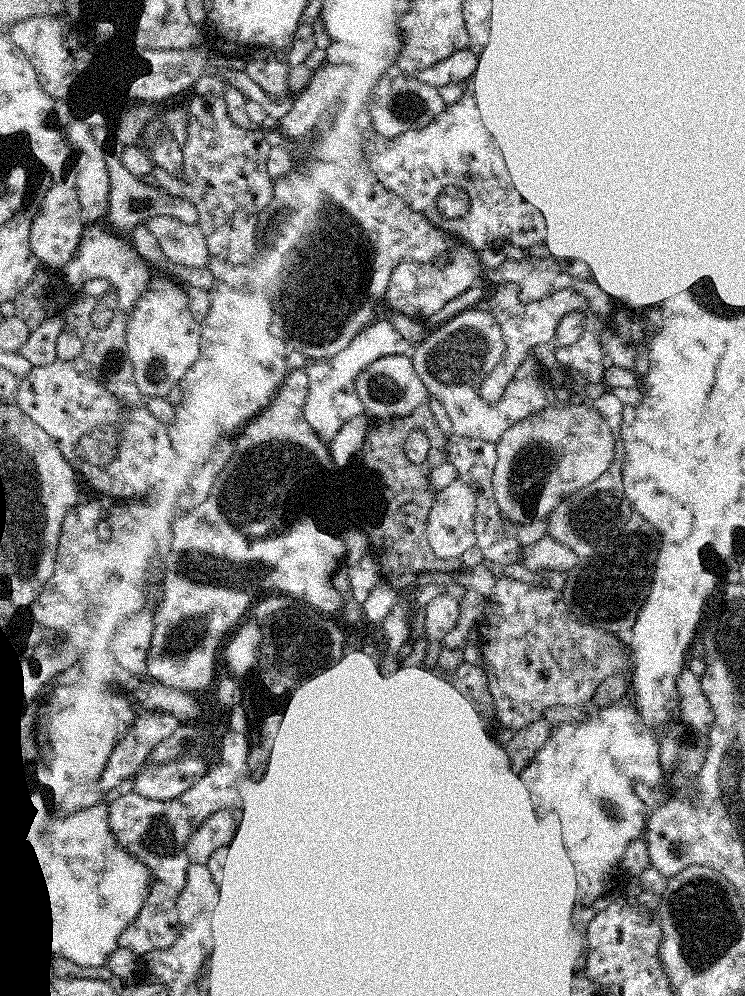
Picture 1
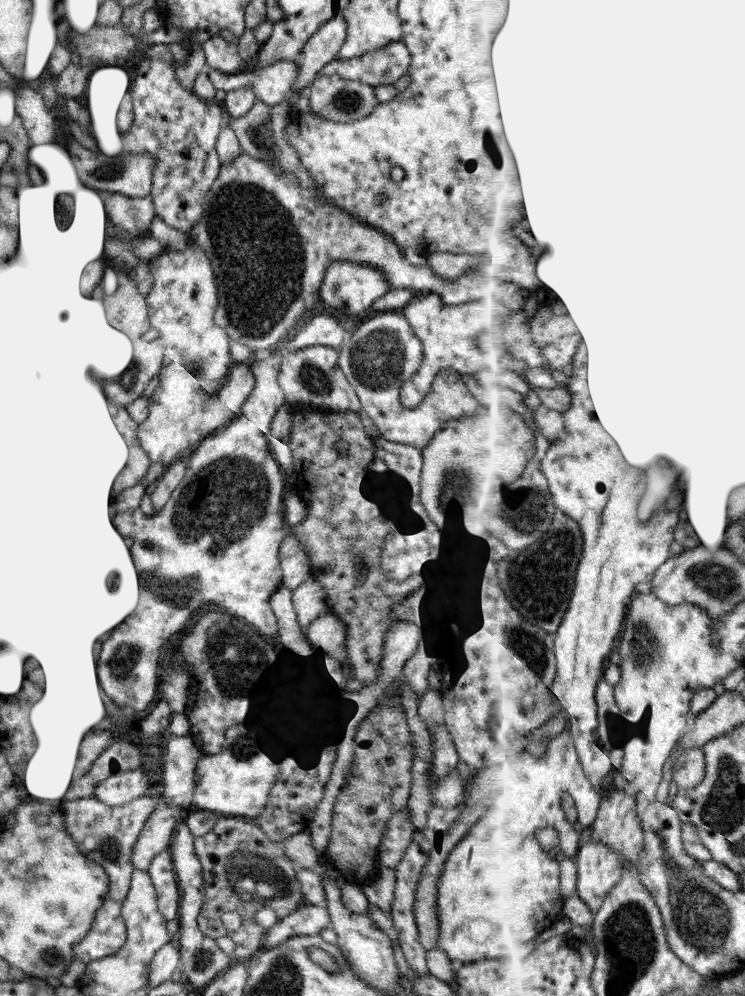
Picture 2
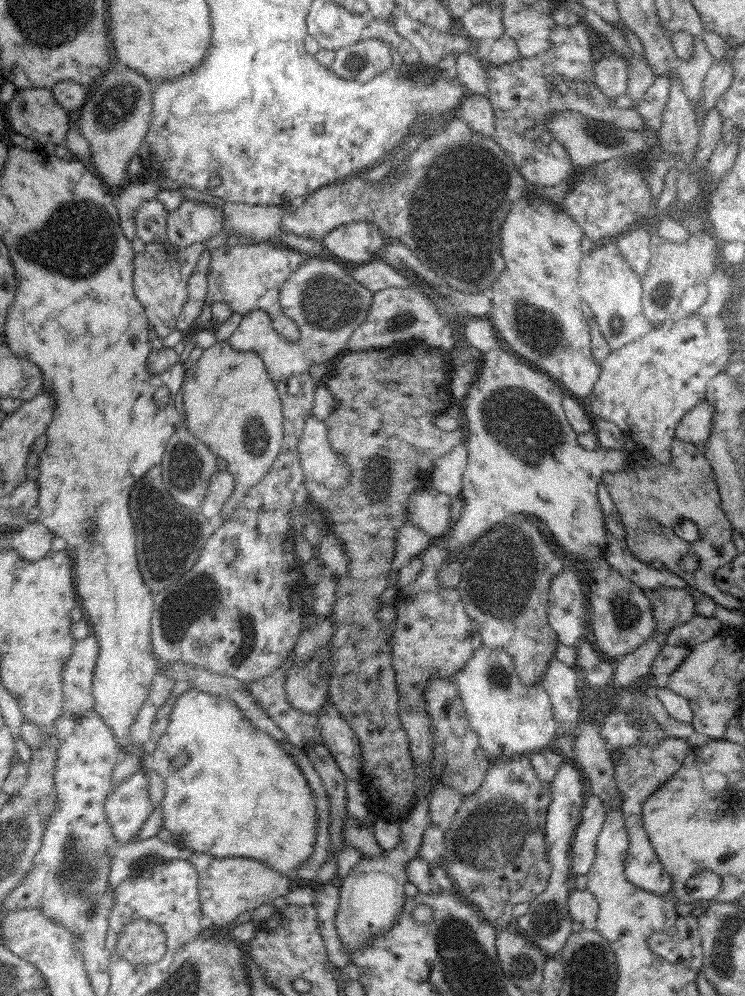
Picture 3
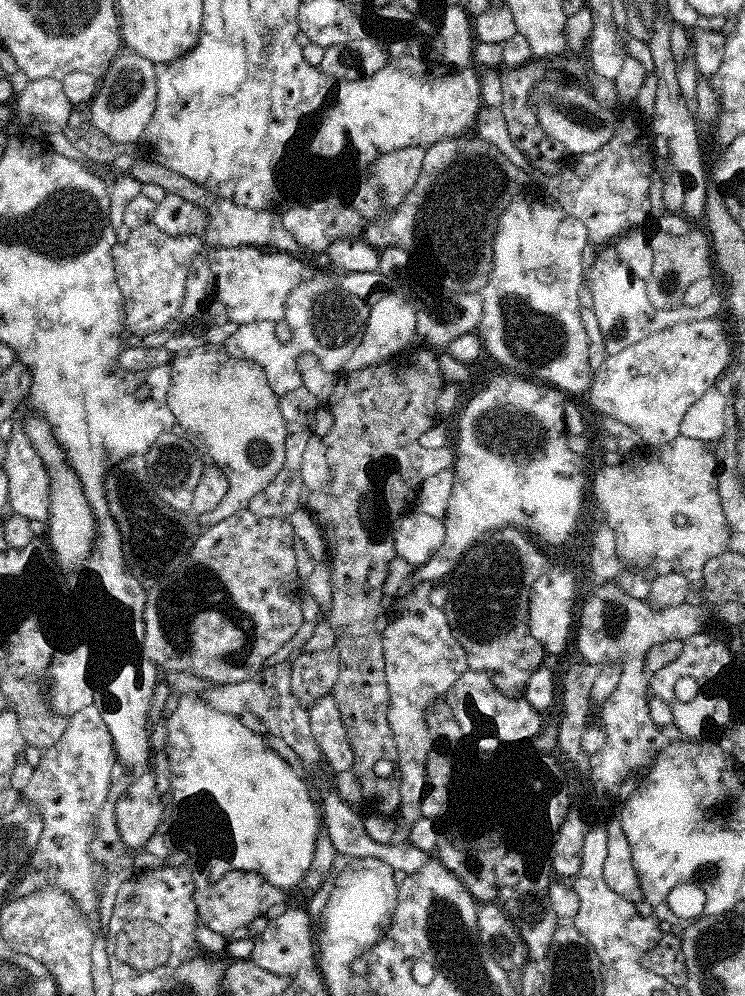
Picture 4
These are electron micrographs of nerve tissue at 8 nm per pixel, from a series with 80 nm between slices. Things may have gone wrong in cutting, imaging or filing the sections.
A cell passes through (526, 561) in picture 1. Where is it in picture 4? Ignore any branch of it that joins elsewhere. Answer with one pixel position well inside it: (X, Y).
(210, 490)

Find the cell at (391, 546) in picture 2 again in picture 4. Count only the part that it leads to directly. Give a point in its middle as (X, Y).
(315, 476)

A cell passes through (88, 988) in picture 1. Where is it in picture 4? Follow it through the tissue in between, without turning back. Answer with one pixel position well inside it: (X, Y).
(726, 963)

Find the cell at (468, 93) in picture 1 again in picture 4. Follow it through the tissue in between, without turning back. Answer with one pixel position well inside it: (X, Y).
(236, 113)

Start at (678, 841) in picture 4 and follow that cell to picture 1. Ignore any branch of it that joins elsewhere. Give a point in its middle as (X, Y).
(88, 889)

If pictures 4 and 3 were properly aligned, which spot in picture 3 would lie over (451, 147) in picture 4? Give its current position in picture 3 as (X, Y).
(441, 144)

